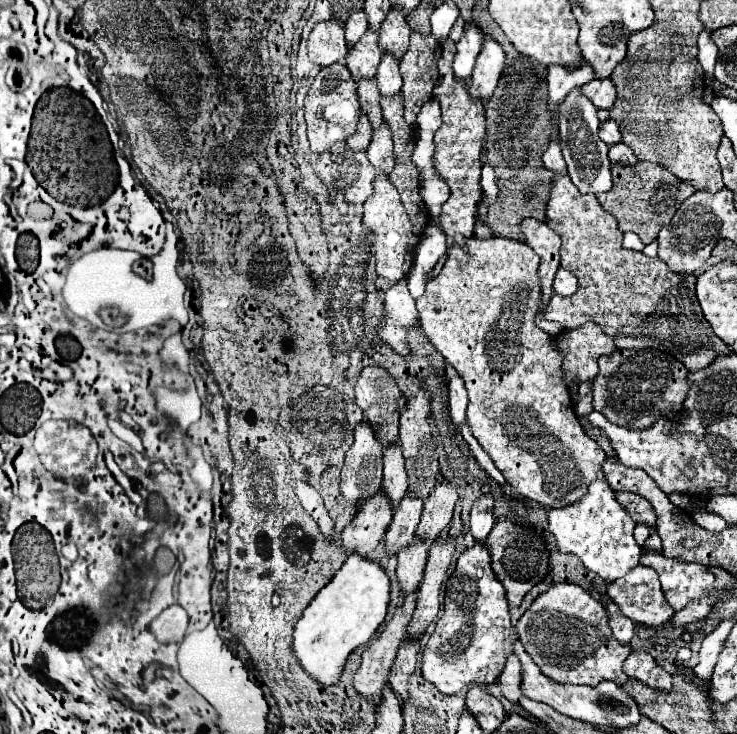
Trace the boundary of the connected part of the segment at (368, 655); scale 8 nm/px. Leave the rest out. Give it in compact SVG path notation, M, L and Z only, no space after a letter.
M411 594L405 598L403 606L399 606L395 610L395 616L391 618L391 622L385 626L385 630L379 634L379 638L363 652L363 664L361 668L357 670L355 678L353 678L353 686L355 690L365 698L369 700L373 706L377 706L381 702L381 696L383 696L383 688L389 680L389 672L391 672L391 666L393 666L393 660L397 656L397 648L401 646L403 638L405 638L405 632L407 632L407 624L413 616L413 610L415 610L415 600L417 600L417 594Z

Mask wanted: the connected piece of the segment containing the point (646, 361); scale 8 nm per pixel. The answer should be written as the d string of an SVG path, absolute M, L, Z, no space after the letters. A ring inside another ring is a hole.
M645 348L645 350L617 350L609 356L601 356L599 358L599 374L593 382L593 406L595 410L599 410L601 414L607 416L609 422L617 424L617 426L625 426L625 428L633 428L633 430L645 430L653 424L657 424L657 420L675 420L683 408L685 396L689 392L689 370L671 354L653 350L653 348Z

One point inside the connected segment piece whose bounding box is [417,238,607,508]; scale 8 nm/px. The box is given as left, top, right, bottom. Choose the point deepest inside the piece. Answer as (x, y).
(479, 311)

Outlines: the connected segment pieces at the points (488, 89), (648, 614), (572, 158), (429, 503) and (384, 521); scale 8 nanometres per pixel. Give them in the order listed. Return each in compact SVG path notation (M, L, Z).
M483 34L483 48L477 56L475 68L473 68L473 76L471 76L471 86L469 86L469 94L475 100L481 102L489 102L493 98L493 92L499 84L499 78L505 72L505 52L501 48L501 44L491 38L491 34Z
M643 564L633 568L633 572L623 576L621 580L611 582L607 586L607 596L635 624L657 628L667 624L673 614L663 596L657 572Z
M571 90L565 102L559 106L559 130L561 130L561 148L563 158L567 162L567 172L571 182L577 186L579 192L593 192L599 194L611 190L611 170L607 158L607 144L597 136L599 120L597 108L585 98L579 90Z
M439 476L439 484L425 500L415 538L425 540L427 544L437 542L437 538L441 538L441 532L447 530L447 526L451 524L455 502L457 502L457 490Z
M383 492L369 498L363 508L355 514L353 522L341 534L341 550L345 554L357 552L359 556L367 556L369 550L375 550L383 540L383 534L389 528L393 516L393 506L385 498Z

